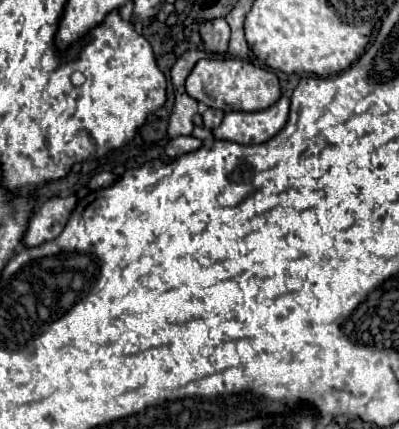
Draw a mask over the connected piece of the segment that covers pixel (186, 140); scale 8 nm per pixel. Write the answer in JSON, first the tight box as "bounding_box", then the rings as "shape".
{"bounding_box":[165,135,203,159],"shape":[[[189,135],[189,137],[175,137],[175,139],[171,139],[171,141],[165,145],[165,155],[171,157],[171,159],[175,159],[175,157],[181,157],[181,155],[185,155],[185,153],[189,153],[189,151],[199,149],[201,145],[203,145],[203,141],[191,137],[191,135]]]}

